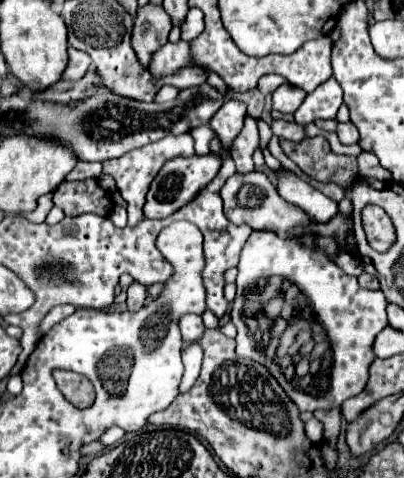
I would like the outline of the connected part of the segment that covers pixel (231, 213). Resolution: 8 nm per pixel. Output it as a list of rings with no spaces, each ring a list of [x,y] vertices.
[[[255,170],[253,174],[233,174],[225,182],[225,186],[221,188],[221,198],[223,198],[223,212],[233,224],[247,224],[253,230],[271,230],[271,232],[279,234],[281,238],[293,238],[293,236],[311,234],[311,232],[317,236],[333,236],[341,250],[345,250],[345,252],[355,250],[345,244],[353,232],[353,218],[351,216],[345,216],[339,212],[325,224],[313,222],[301,208],[283,200],[277,194],[275,186],[269,182],[269,178],[259,170]]]

